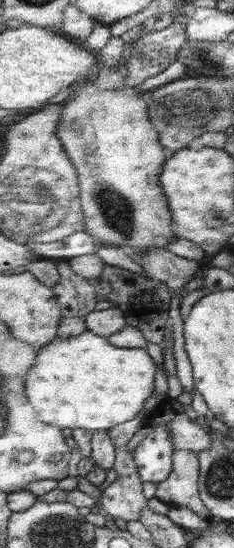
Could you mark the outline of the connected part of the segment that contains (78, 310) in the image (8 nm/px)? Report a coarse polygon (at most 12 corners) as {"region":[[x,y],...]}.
{"region":[[58,260],[59,339],[88,332],[86,316],[114,287]]}

